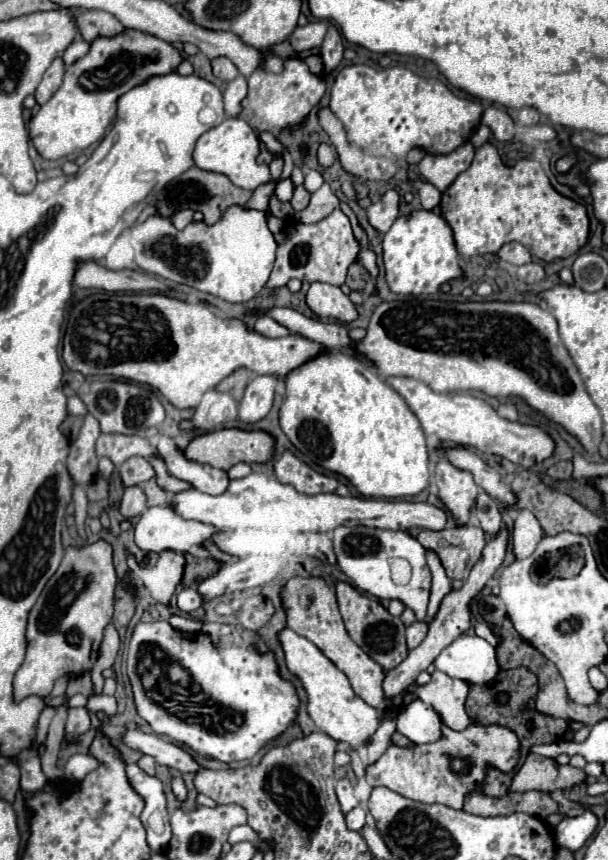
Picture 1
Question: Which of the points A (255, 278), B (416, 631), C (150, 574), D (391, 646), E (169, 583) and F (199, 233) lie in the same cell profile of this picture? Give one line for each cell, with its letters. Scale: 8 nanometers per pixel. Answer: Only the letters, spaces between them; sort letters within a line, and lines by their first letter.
A F
B
C E
D

